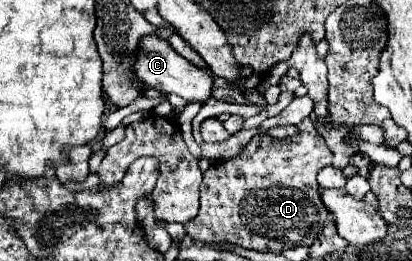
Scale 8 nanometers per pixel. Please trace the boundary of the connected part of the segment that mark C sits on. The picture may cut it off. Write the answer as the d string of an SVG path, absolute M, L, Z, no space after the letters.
M143 35L139 39L139 51L135 55L135 77L145 87L155 87L161 93L175 93L185 101L199 101L199 103L211 97L213 87L211 73L191 65L185 57L177 55L177 51L173 51L173 47L169 47L165 39L157 35Z

